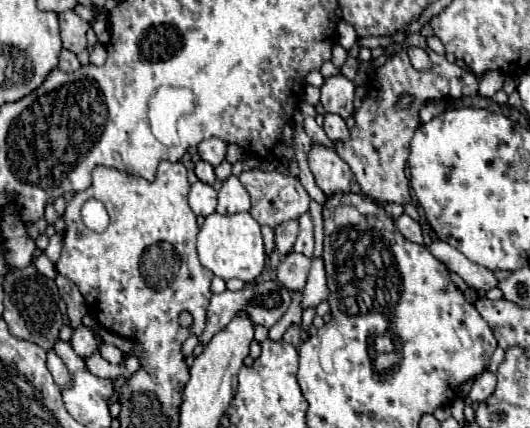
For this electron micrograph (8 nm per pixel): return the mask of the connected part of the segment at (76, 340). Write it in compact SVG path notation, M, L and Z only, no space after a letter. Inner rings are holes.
M85 325L77 327L73 337L71 337L71 345L75 349L77 355L81 357L89 357L93 351L97 351L97 341L95 341L95 335L91 333L91 329L87 329Z

